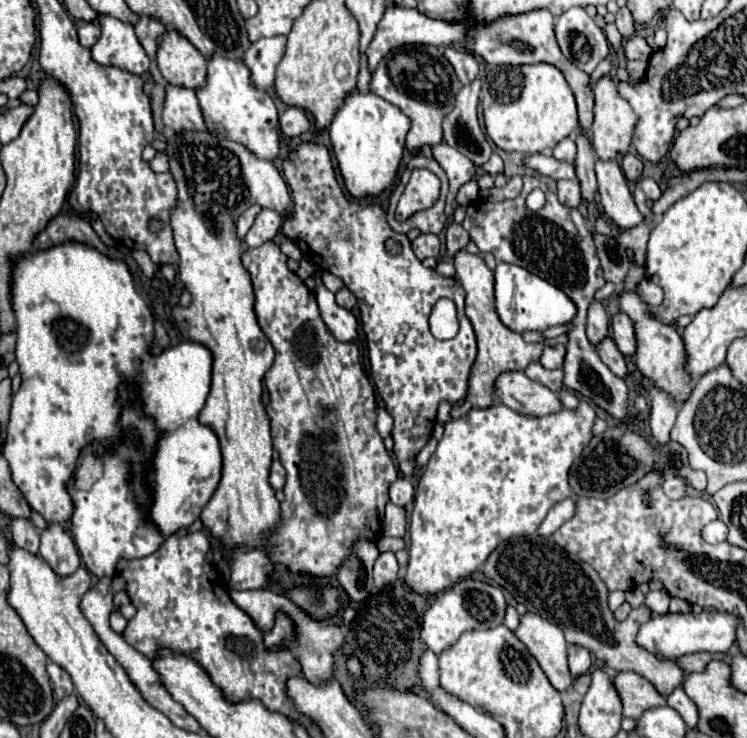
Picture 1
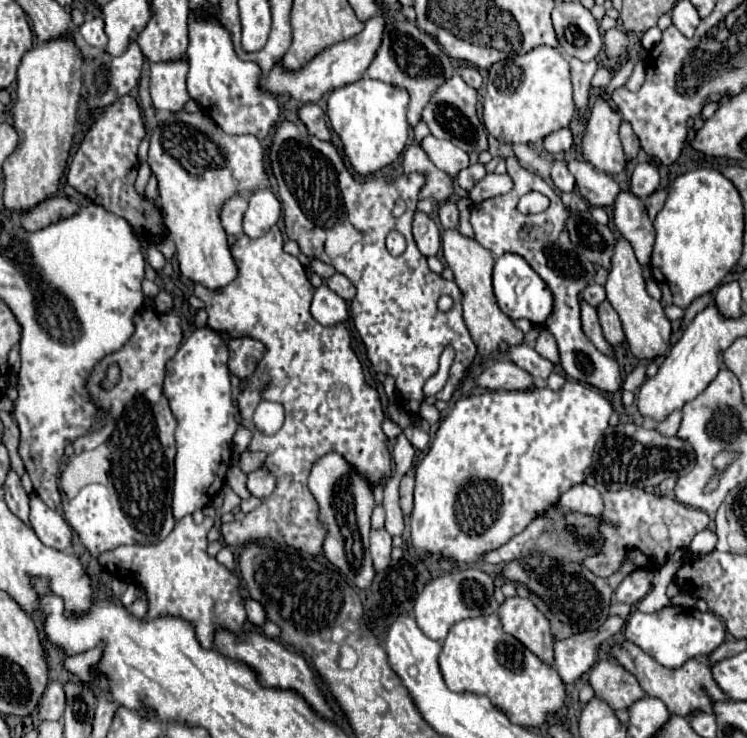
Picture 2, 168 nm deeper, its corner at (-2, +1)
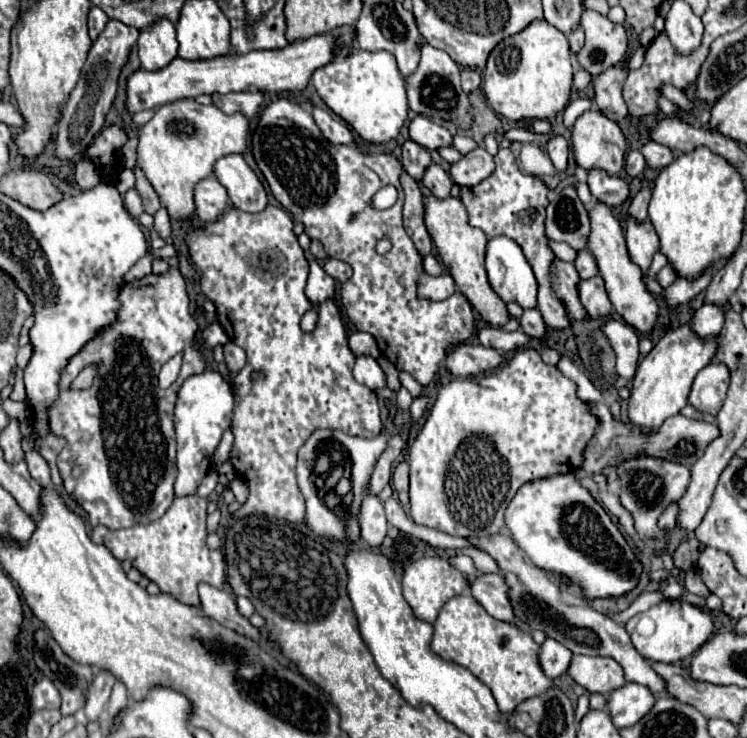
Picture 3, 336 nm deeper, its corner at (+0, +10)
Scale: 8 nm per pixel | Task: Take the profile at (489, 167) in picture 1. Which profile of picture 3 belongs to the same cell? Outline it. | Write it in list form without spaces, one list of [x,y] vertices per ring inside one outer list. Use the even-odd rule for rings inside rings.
[[[454,134],[454,148],[460,152],[460,154],[468,154],[472,150],[476,150],[476,142],[468,136],[460,136],[460,134]]]

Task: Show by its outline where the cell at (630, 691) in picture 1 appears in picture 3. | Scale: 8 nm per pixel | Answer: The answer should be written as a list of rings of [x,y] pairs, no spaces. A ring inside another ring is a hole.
[[[574,656],[568,674],[592,694],[610,694],[626,684],[622,666],[614,658],[604,656]]]

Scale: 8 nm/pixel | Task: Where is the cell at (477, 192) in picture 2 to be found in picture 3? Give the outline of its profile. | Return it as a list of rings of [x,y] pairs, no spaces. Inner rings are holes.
[[[476,148],[474,152],[466,154],[460,162],[450,166],[450,176],[458,186],[472,188],[484,178],[488,178],[494,172],[494,168],[494,158],[484,148]]]

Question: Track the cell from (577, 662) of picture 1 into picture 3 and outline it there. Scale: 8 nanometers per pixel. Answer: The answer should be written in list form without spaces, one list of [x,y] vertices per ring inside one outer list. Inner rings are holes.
[[[546,638],[542,648],[540,648],[540,656],[538,658],[540,658],[542,670],[550,678],[558,678],[558,676],[562,676],[568,670],[574,654],[564,644],[556,642],[554,638]]]

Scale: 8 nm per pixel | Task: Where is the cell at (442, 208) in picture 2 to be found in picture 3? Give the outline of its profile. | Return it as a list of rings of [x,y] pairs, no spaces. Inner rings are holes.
[[[432,164],[426,174],[424,174],[424,180],[422,184],[432,192],[432,196],[436,196],[438,200],[444,200],[450,196],[450,188],[452,188],[452,180],[450,176],[438,166],[438,164]]]

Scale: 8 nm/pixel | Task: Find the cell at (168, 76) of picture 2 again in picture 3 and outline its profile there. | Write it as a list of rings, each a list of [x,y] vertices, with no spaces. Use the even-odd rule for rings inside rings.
[[[158,20],[152,28],[142,30],[138,38],[138,56],[144,70],[162,70],[176,58],[176,28],[168,20]]]

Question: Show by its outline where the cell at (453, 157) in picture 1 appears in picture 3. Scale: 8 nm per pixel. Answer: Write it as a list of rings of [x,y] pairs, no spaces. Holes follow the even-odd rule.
[[[416,116],[408,128],[410,128],[410,138],[420,146],[424,146],[426,150],[440,150],[444,146],[452,146],[450,130],[430,122],[424,116]]]

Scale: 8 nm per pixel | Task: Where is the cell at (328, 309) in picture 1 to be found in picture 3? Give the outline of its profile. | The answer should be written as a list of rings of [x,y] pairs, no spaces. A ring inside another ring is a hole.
[[[318,262],[310,264],[310,276],[308,276],[308,284],[306,284],[306,296],[314,306],[320,306],[322,302],[330,300],[336,292],[336,284],[334,280],[320,268]]]

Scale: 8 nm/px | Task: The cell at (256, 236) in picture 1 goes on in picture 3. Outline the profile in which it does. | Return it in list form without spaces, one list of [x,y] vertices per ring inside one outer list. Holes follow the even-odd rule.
[[[232,154],[220,158],[216,162],[214,174],[218,182],[228,190],[228,196],[238,210],[258,214],[268,206],[264,184],[258,180],[254,170],[244,162],[242,156]]]

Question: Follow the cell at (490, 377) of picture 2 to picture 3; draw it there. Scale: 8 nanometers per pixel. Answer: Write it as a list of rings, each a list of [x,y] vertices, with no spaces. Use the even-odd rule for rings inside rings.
[[[460,344],[448,354],[446,368],[454,376],[468,378],[468,376],[478,376],[482,372],[490,372],[490,370],[498,368],[502,362],[506,362],[506,358],[500,352],[496,352],[494,348]]]

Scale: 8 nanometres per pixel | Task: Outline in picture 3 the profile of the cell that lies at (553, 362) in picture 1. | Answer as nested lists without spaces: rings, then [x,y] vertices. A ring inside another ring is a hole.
[[[536,308],[524,310],[524,316],[520,318],[520,326],[532,338],[544,338],[546,334],[546,324],[542,320],[542,314]]]

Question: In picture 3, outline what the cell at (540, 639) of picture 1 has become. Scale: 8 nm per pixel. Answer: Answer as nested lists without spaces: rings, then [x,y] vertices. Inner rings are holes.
[[[484,574],[472,580],[472,596],[484,606],[484,610],[502,622],[514,622],[514,610],[508,596],[510,588],[502,574]]]

